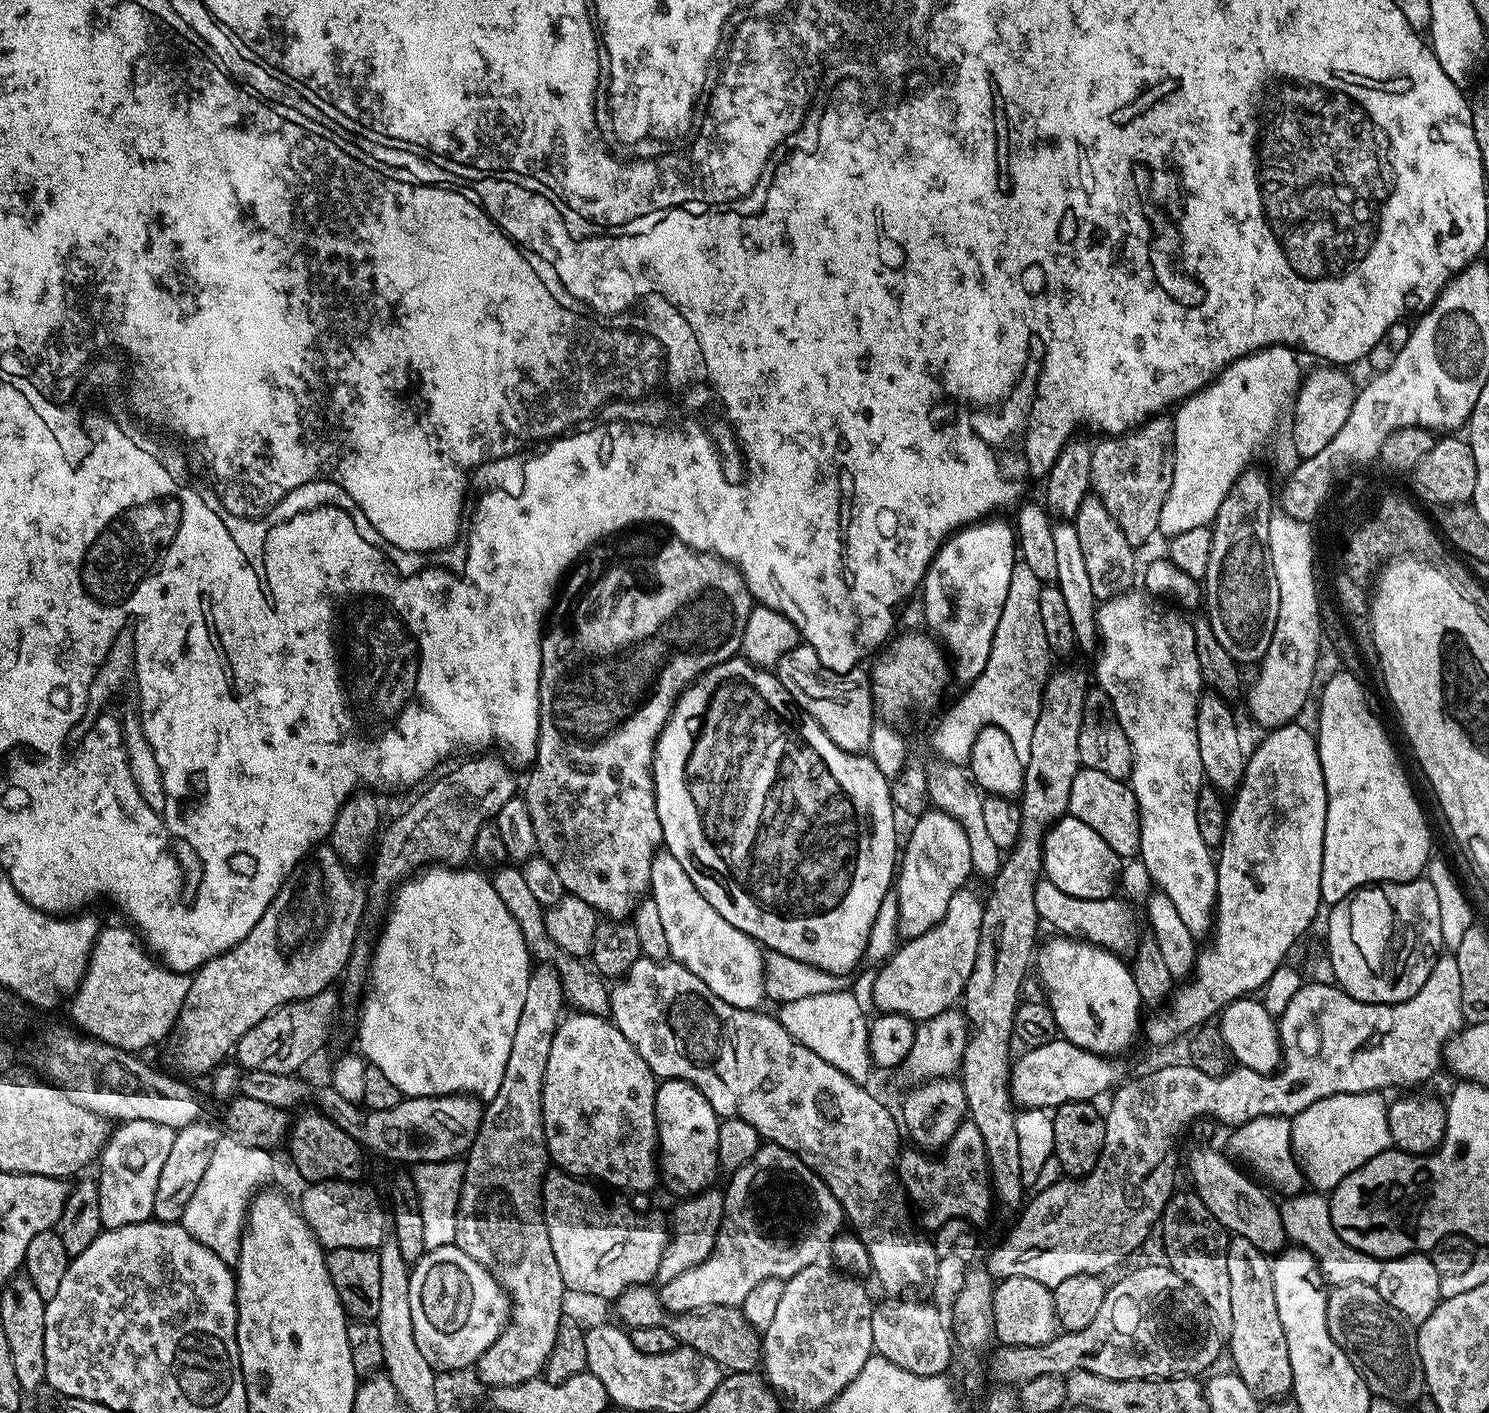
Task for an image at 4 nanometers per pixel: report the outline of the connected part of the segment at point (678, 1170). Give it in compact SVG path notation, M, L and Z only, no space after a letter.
M660 1080L656 1089L656 1143L658 1145L658 1172L662 1177L662 1184L665 1184L672 1192L677 1192L677 1197L684 1198L689 1194L695 1194L704 1191L713 1183L712 1180L718 1173L720 1168L720 1159L718 1158L718 1130L720 1129L721 1117L717 1116L716 1112L710 1106L710 1102L706 1102L706 1098L699 1090L690 1082L685 1080Z

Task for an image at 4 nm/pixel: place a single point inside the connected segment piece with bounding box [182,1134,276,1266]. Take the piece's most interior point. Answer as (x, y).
(217, 1215)

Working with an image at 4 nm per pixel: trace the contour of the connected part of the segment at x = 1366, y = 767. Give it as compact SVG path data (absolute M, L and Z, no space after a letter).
M1336 670L1320 692L1320 713L1316 716L1316 749L1322 762L1322 778L1326 778L1326 834L1320 899L1328 906L1336 904L1365 884L1401 884L1417 879L1427 869L1434 852L1432 832L1420 809L1420 800L1396 757L1396 748L1387 730L1372 713L1360 683L1361 677Z

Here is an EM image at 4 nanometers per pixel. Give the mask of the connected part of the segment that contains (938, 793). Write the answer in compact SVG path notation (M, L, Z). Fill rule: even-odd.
M932 758L932 761L928 764L925 763L924 769L931 805L939 811L950 814L966 830L973 873L977 877L980 875L986 878L986 880L993 879L1003 863L1003 855L998 846L993 843L987 827L985 827L982 807L983 793L977 788L975 781L972 780L961 765L939 758Z

